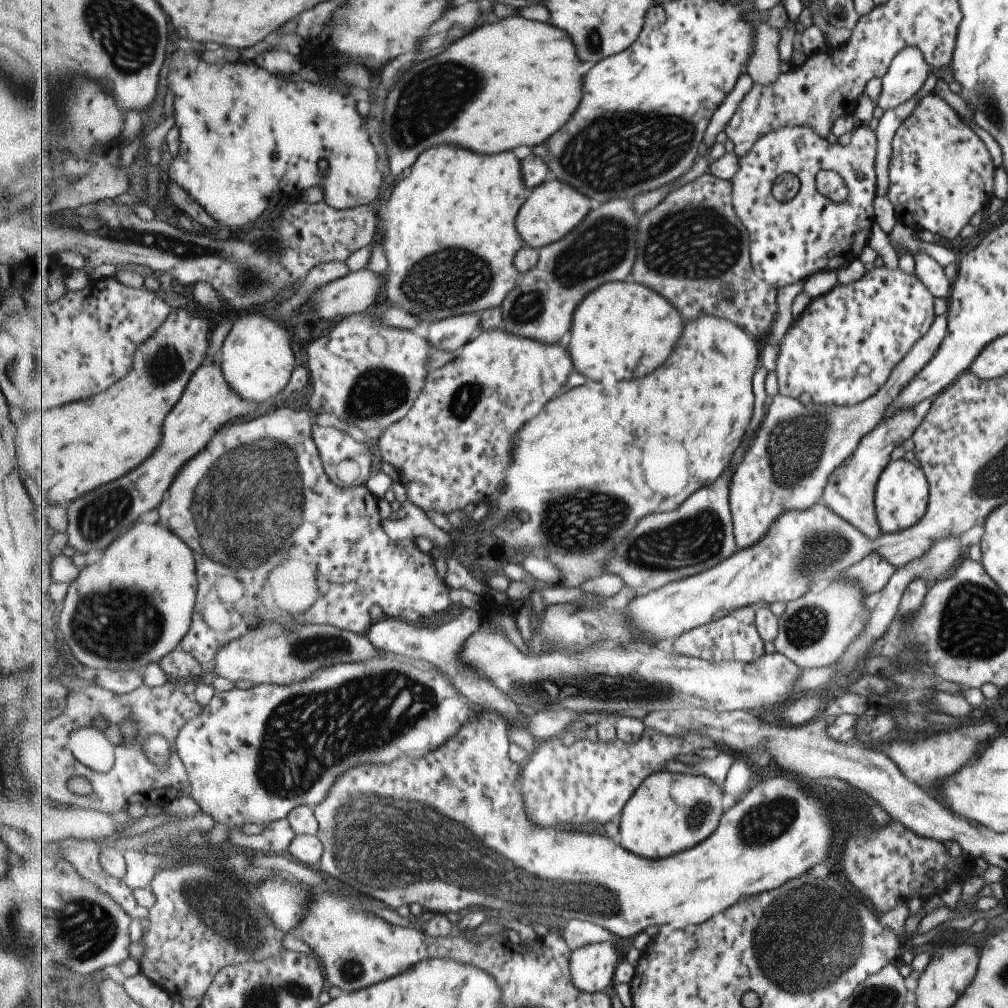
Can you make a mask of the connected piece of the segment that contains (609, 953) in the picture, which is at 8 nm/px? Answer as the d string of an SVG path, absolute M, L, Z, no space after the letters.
M611 941L591 943L574 950L570 967L575 986L586 993L607 991L620 963L619 953Z

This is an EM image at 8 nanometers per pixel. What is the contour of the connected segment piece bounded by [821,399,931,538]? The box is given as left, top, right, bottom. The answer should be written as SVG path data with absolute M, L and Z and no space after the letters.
M923 400L908 409L897 409L892 417L885 417L879 421L871 432L868 432L861 439L847 462L839 465L837 470L831 474L829 482L823 489L821 501L838 514L843 520L858 527L859 531L866 531L870 538L879 534L874 516L874 486L879 478L879 473L889 462L889 454L903 440L907 440L915 430L915 427L922 421L931 400Z

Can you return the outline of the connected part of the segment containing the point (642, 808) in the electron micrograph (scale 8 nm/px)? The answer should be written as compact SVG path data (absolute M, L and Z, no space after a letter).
M659 771L642 782L619 818L618 841L623 848L650 859L673 857L709 838L725 814L723 788L704 775Z

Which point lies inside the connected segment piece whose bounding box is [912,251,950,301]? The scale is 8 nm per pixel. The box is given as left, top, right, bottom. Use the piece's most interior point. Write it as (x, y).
(928, 271)

